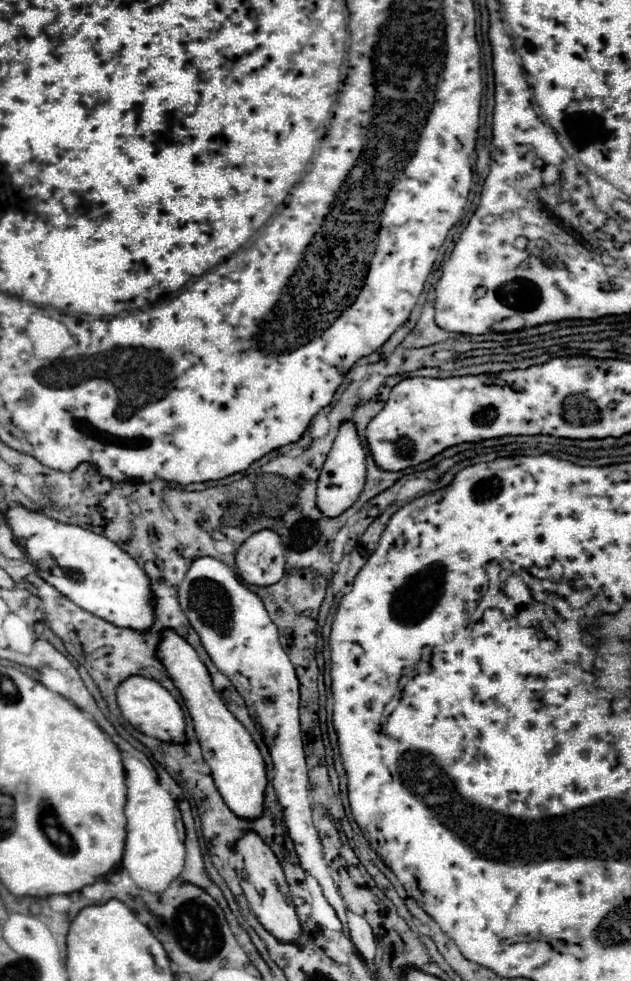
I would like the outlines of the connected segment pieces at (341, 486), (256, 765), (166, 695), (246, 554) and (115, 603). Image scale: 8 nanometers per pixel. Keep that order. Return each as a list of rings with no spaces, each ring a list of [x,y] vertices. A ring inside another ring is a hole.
[[[344,422],[336,440],[334,440],[334,446],[328,454],[328,460],[324,462],[324,468],[322,468],[322,474],[318,478],[318,492],[316,492],[316,504],[320,508],[320,512],[328,518],[336,518],[340,516],[344,510],[348,510],[356,498],[360,496],[362,488],[364,488],[364,476],[366,476],[366,454],[364,454],[364,448],[358,440],[358,434],[356,434],[356,428],[352,422]]]
[[[164,628],[164,644],[160,644],[160,660],[164,660],[168,676],[172,676],[172,682],[176,684],[188,706],[204,760],[224,802],[240,818],[258,818],[262,814],[264,802],[266,768],[252,736],[242,726],[242,722],[232,716],[232,712],[226,708],[218,692],[214,690],[210,672],[196,654],[196,650],[172,628]]]
[[[130,676],[128,680],[120,682],[120,688],[116,688],[116,702],[122,716],[142,734],[168,742],[184,742],[182,708],[166,688],[156,684],[156,680],[144,680],[144,676]]]
[[[274,530],[252,534],[236,552],[236,570],[246,584],[272,586],[284,574],[284,544]]]
[[[20,504],[8,508],[6,516],[24,556],[30,560],[30,564],[36,566],[36,572],[62,596],[86,612],[116,626],[128,626],[134,630],[150,628],[154,620],[154,608],[150,606],[148,576],[118,544],[106,536],[94,534],[80,526],[62,524]]]

